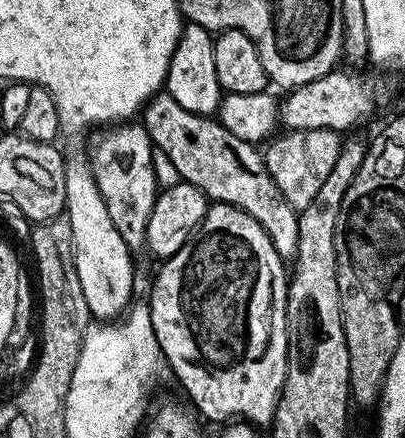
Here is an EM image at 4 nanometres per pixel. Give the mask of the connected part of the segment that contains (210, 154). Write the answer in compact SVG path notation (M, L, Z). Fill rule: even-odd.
M165 91L156 93L143 106L141 124L151 136L152 146L169 155L182 180L197 187L212 202L229 203L253 215L253 219L265 227L269 239L273 239L273 247L277 247L280 257L294 258L299 213L281 195L277 183L273 183L264 154L260 150L258 153L252 142L237 139L237 135L210 116L185 111L185 107Z

